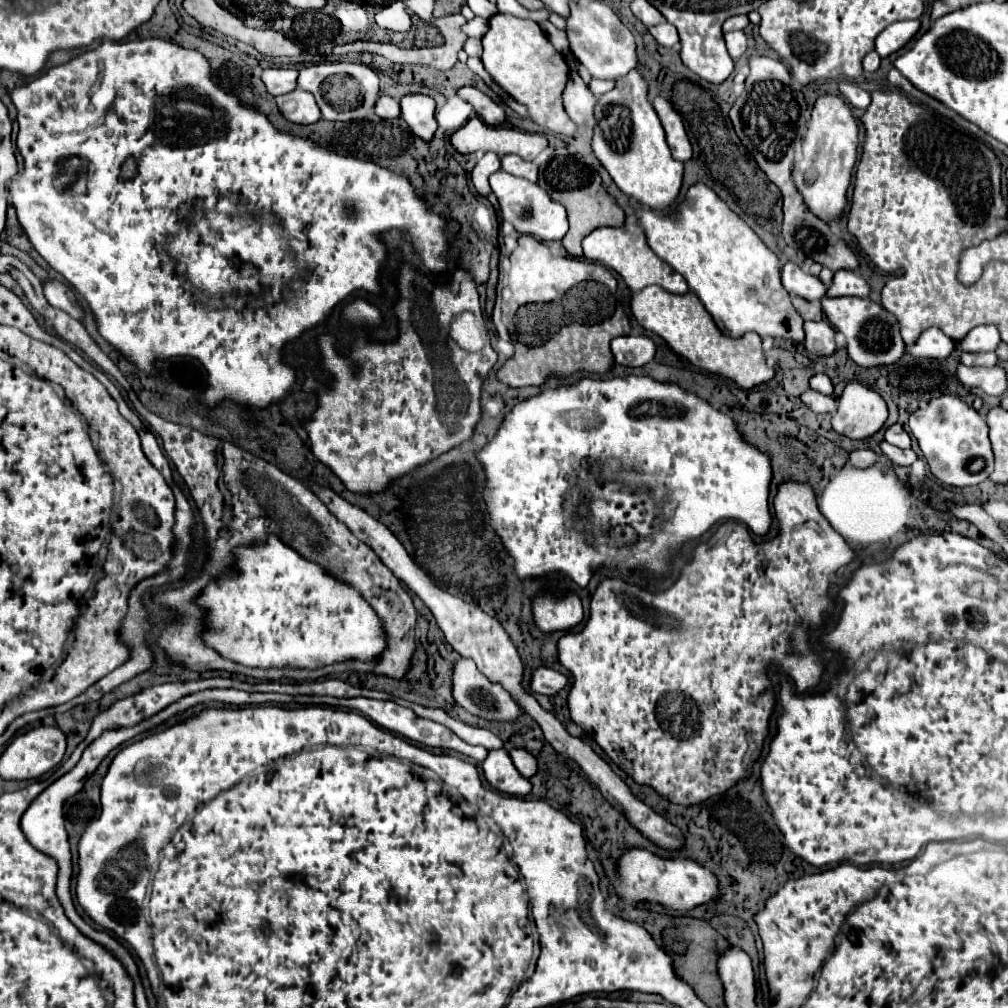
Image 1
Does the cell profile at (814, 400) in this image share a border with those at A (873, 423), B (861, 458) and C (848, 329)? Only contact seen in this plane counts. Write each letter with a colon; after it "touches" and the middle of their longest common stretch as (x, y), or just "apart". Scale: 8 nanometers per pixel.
A: touches (836, 408)
B: apart
C: apart

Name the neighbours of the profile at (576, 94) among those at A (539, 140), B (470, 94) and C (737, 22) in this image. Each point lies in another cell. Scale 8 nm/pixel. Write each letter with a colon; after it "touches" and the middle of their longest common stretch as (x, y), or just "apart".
A: apart
B: apart
C: apart

